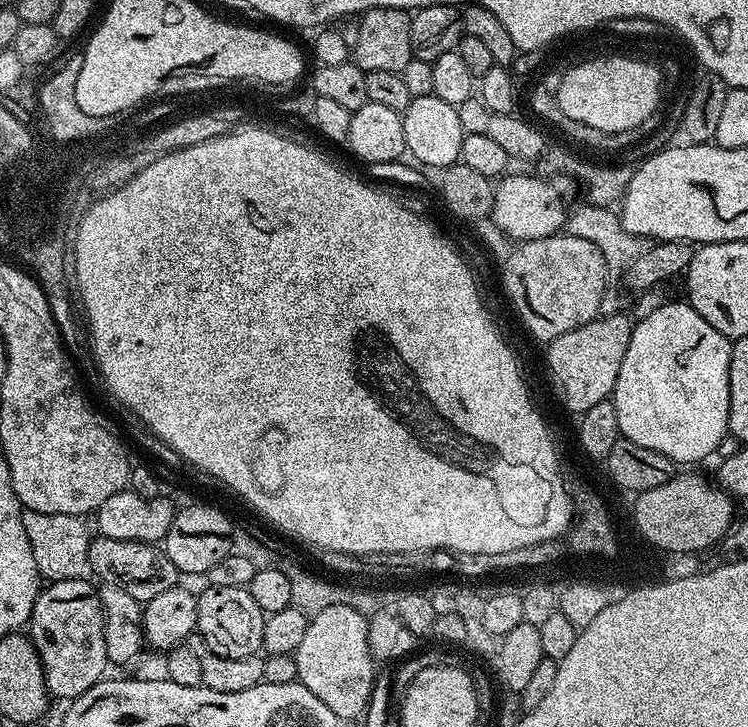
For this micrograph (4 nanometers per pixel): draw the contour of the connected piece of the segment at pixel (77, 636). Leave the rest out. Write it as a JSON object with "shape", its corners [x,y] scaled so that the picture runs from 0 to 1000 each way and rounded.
{"shape":[[[72,798],[55,813],[53,821],[45,828],[45,839],[40,854],[40,879],[53,902],[53,915],[59,919],[59,931],[66,959],[75,957],[84,966],[103,963],[115,949],[120,949],[140,934],[146,923],[144,901],[142,900],[142,878],[139,876],[139,840],[134,832],[134,816],[127,807],[111,798]]]}

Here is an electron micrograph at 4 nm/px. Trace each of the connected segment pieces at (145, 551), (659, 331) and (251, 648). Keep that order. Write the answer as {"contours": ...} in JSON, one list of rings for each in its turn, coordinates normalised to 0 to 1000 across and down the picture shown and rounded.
{"contours":[[[[130,736],[120,751],[118,780],[122,791],[130,792],[130,799],[158,806],[158,812],[168,812],[174,823],[197,828],[201,823],[211,823],[217,812],[237,807],[242,787],[235,783],[233,773],[219,761],[218,752],[190,746],[168,746],[158,740],[142,740]]],[[[918,415],[910,418],[882,418],[873,429],[866,429],[854,442],[846,444],[842,459],[842,476],[837,476],[837,492],[832,492],[832,509],[826,509],[826,525],[821,531],[816,546],[826,569],[826,586],[833,604],[853,608],[853,613],[864,613],[864,619],[880,619],[880,624],[890,624],[900,635],[909,641],[925,641],[929,633],[941,633],[956,623],[968,600],[975,598],[973,560],[976,558],[976,487],[979,486],[979,468],[965,461],[933,426],[928,426]]],[[[278,806],[274,810],[274,814],[269,813],[262,823],[262,869],[273,879],[275,889],[281,889],[286,900],[297,900],[297,905],[329,905],[344,901],[350,893],[350,867],[356,845],[348,838],[345,828],[334,823],[330,807]]]]}

